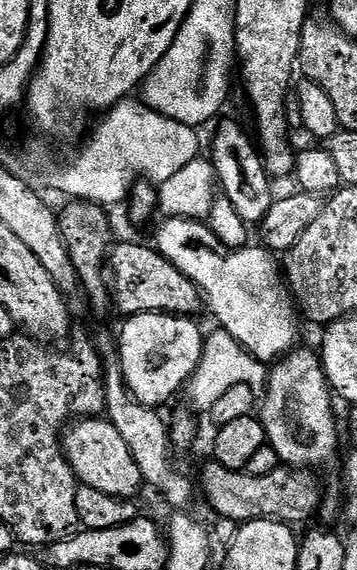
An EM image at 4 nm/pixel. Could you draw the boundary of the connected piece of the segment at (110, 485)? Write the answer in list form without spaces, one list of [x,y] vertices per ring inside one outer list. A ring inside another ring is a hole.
[[[82,417],[64,432],[63,450],[69,468],[77,474],[80,486],[111,493],[111,497],[133,499],[142,490],[143,480],[131,449],[127,449],[119,429],[105,417]],[[73,427],[73,428],[72,428]],[[70,430],[70,431],[69,431]]]

